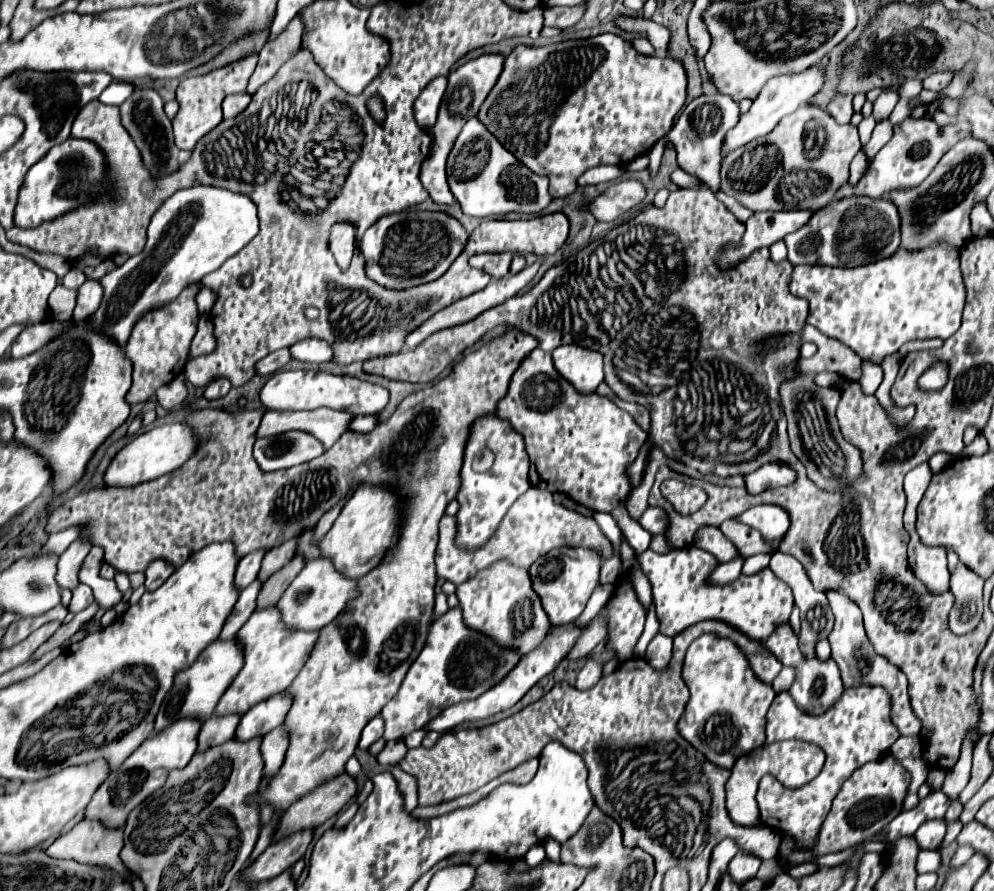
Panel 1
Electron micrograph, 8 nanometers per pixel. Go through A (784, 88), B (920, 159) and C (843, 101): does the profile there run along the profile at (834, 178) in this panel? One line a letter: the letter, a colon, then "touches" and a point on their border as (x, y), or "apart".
A: touches (767, 133)
B: touches (838, 188)
C: touches (834, 118)

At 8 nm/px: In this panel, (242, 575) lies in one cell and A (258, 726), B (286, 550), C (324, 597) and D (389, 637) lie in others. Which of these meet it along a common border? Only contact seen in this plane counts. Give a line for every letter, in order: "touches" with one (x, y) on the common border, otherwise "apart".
A: apart
B: touches (261, 564)
C: apart
D: touches (253, 551)

